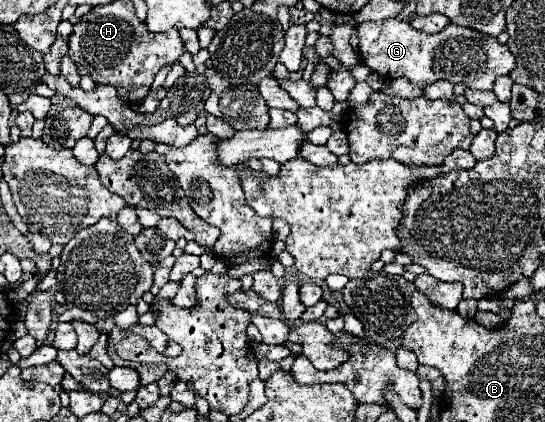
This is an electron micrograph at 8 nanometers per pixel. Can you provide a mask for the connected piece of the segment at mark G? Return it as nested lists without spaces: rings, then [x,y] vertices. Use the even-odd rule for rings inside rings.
[[[387,18],[359,24],[357,34],[359,56],[367,68],[383,78],[405,76],[421,88],[435,80],[449,80],[475,90],[491,90],[495,78],[509,74],[515,66],[515,56],[497,38],[457,24],[447,24],[439,34],[427,34],[411,28],[409,20]]]

